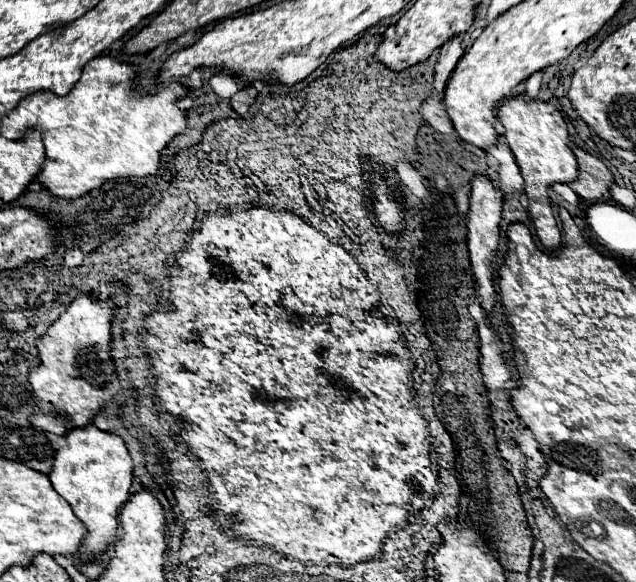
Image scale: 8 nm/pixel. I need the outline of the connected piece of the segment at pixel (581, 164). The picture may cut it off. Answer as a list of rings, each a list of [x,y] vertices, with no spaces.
[[[572,145],[576,159],[578,159],[578,177],[570,183],[570,189],[576,191],[576,195],[584,197],[586,201],[608,201],[610,195],[610,183],[614,181],[612,171],[594,155],[586,153],[584,149]]]

